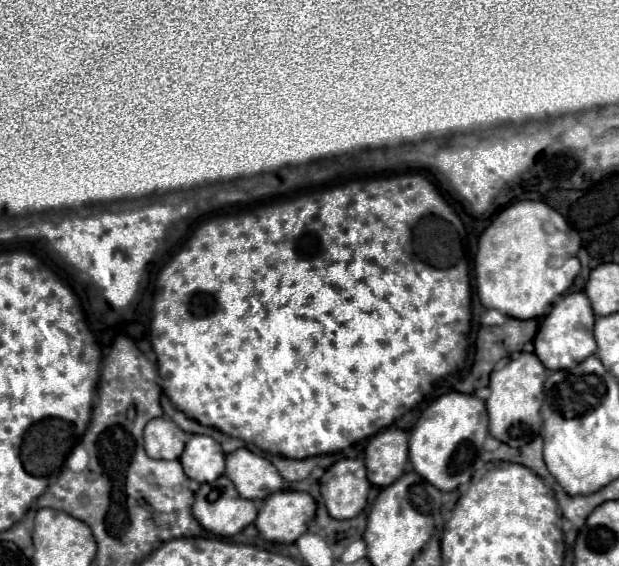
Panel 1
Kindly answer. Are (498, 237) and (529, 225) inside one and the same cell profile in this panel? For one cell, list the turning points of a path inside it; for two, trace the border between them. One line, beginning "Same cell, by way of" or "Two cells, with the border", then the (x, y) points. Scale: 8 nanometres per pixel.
Same cell, by way of (512, 229)

